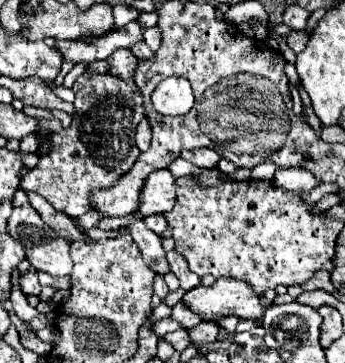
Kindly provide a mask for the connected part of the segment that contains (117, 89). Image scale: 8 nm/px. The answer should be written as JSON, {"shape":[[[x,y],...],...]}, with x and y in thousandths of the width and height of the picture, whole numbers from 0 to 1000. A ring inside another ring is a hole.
{"shape":[[[249,198],[220,215],[209,248],[220,259],[220,303],[203,353],[133,375],[110,413],[116,441],[104,463],[64,490],[58,518],[70,529],[104,529],[162,579],[203,601],[226,601],[261,584],[267,523],[325,512],[330,496],[400,441],[406,413],[388,391],[388,358],[417,325],[417,292],[388,215]]]}

